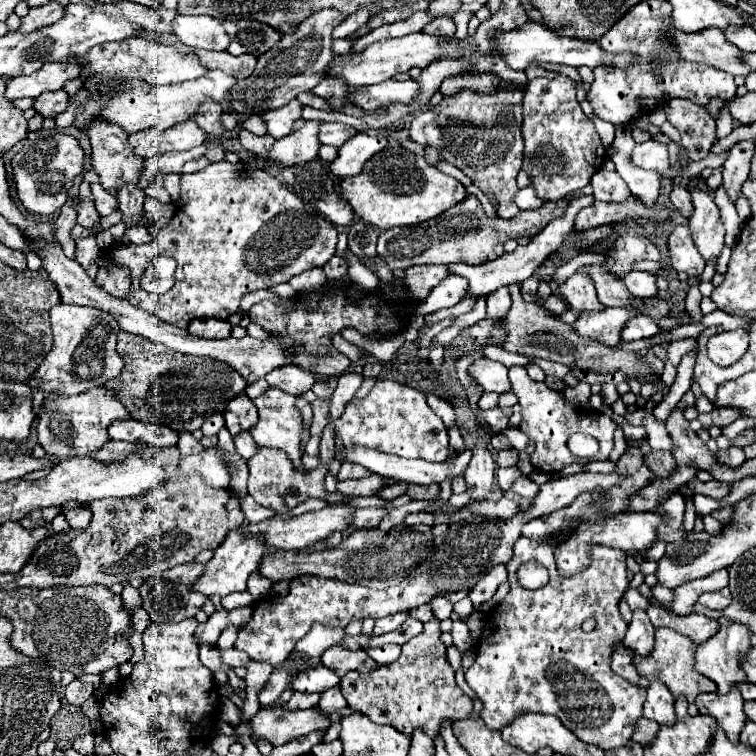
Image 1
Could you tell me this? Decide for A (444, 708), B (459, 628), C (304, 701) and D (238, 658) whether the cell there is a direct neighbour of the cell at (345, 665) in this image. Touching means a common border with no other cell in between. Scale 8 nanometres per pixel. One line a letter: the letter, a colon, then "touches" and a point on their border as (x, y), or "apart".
A: touches (359, 671)
B: apart
C: apart
D: apart

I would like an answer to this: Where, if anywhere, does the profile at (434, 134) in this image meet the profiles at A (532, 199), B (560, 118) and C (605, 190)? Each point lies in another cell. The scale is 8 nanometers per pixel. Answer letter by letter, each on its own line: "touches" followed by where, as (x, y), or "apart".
A: touches (515, 200)
B: touches (522, 136)
C: apart

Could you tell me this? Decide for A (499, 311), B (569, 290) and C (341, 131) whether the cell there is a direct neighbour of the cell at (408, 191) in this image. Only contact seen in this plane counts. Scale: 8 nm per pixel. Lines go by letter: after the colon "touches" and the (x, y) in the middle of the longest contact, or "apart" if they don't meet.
A: apart
B: apart
C: apart

